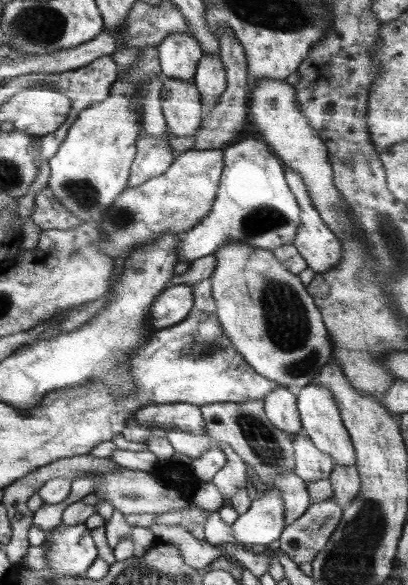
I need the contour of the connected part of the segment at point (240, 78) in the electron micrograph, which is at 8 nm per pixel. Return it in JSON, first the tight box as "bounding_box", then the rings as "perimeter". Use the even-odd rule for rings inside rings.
{"bounding_box":[194,29,250,150],"perimeter":[[[229,29],[223,30],[220,40],[220,60],[224,65],[227,76],[227,87],[221,92],[216,106],[213,106],[208,115],[203,116],[201,128],[196,132],[194,148],[196,150],[222,149],[234,142],[236,136],[242,134],[242,130],[250,127],[247,115],[249,86],[247,81],[246,53],[240,43],[234,39]]]}

